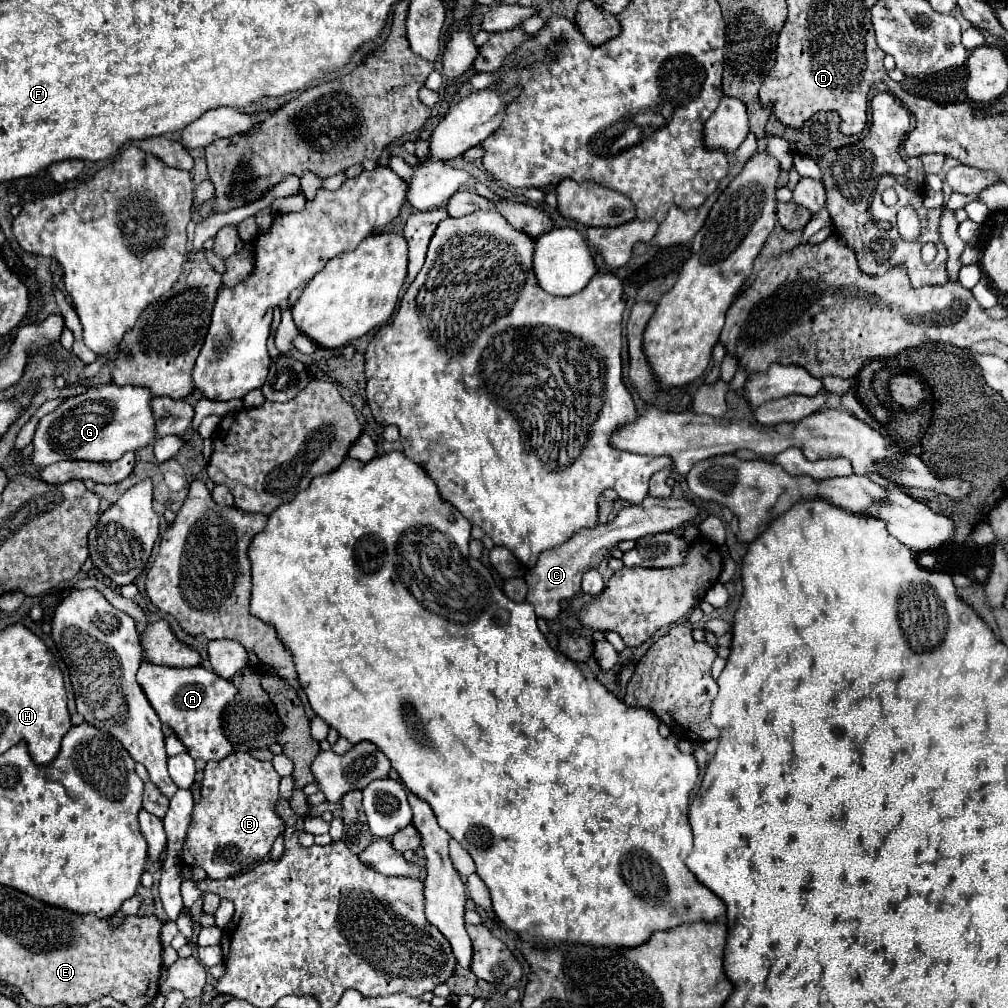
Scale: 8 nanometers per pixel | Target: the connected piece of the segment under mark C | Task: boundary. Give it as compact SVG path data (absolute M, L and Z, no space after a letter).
M645 497L641 503L637 505L627 505L623 507L617 517L605 525L597 525L593 529L581 529L577 531L567 543L563 543L561 547L553 549L551 553L545 551L539 555L537 563L533 569L527 571L525 581L527 581L527 601L531 605L535 605L535 613L537 617L543 619L555 619L559 615L559 603L563 599L571 599L577 591L581 591L581 579L587 571L597 569L601 559L613 549L617 547L621 541L637 541L639 537L645 535L657 535L663 531L671 531L677 527L683 527L689 519L693 519L697 515L697 507L689 501L683 499L653 499L653 497Z

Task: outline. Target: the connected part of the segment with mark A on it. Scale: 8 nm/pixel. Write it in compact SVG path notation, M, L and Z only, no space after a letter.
M143 659L137 681L143 687L149 703L157 711L163 725L169 725L173 733L183 741L193 759L221 761L233 747L223 731L223 709L239 693L235 685L205 667L163 667Z

